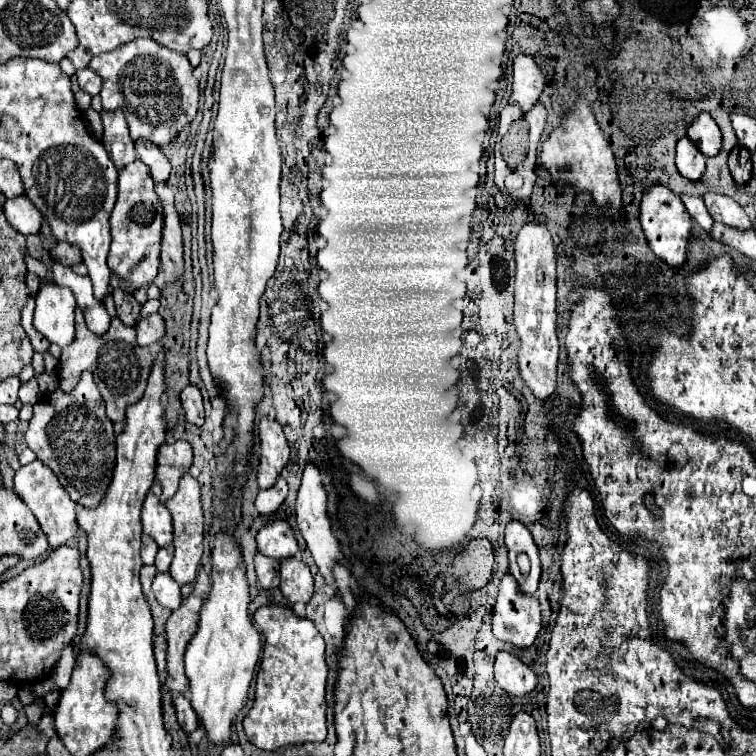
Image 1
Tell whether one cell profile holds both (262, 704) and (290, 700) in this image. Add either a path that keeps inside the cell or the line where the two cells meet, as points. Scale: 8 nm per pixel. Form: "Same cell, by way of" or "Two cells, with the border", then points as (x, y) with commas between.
Same cell, by way of (276, 703)

